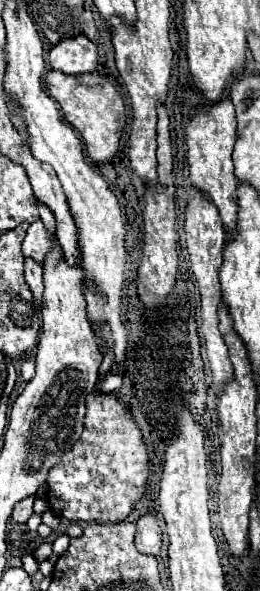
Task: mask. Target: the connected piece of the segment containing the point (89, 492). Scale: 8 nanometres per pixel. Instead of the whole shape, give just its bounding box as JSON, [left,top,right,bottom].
[47,392,147,522]

